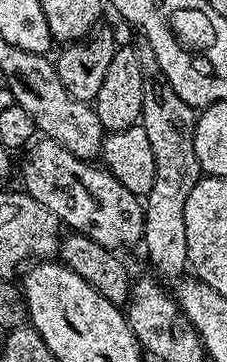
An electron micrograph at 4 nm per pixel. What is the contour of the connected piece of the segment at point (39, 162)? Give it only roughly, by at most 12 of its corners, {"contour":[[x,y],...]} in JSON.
{"contour":[[40,141],[23,190],[109,249],[144,238],[141,196]]}

